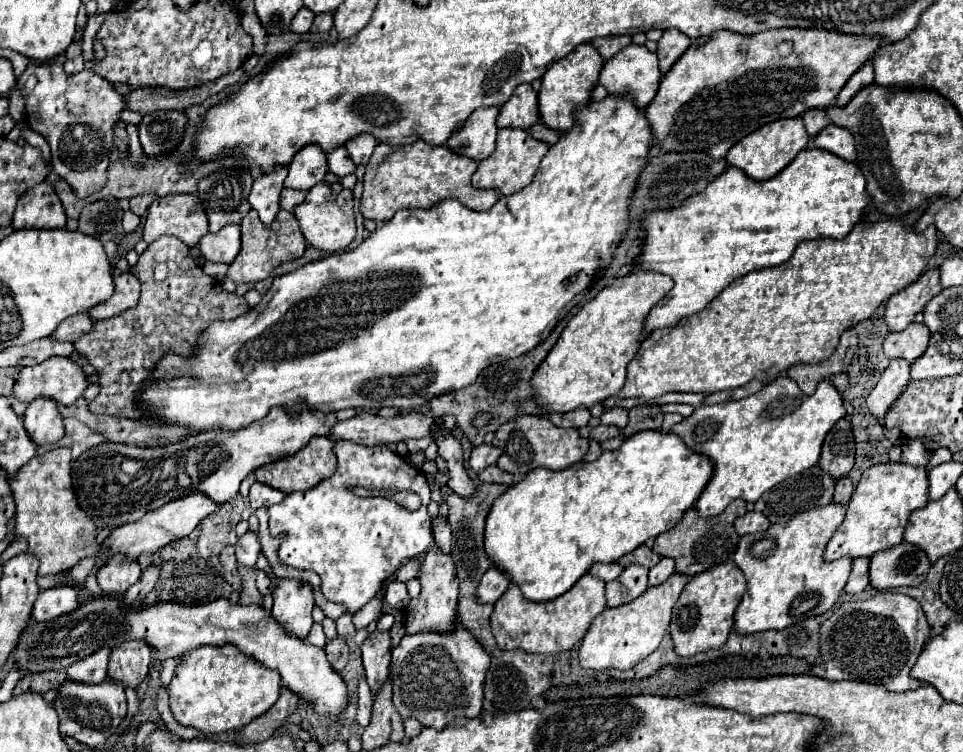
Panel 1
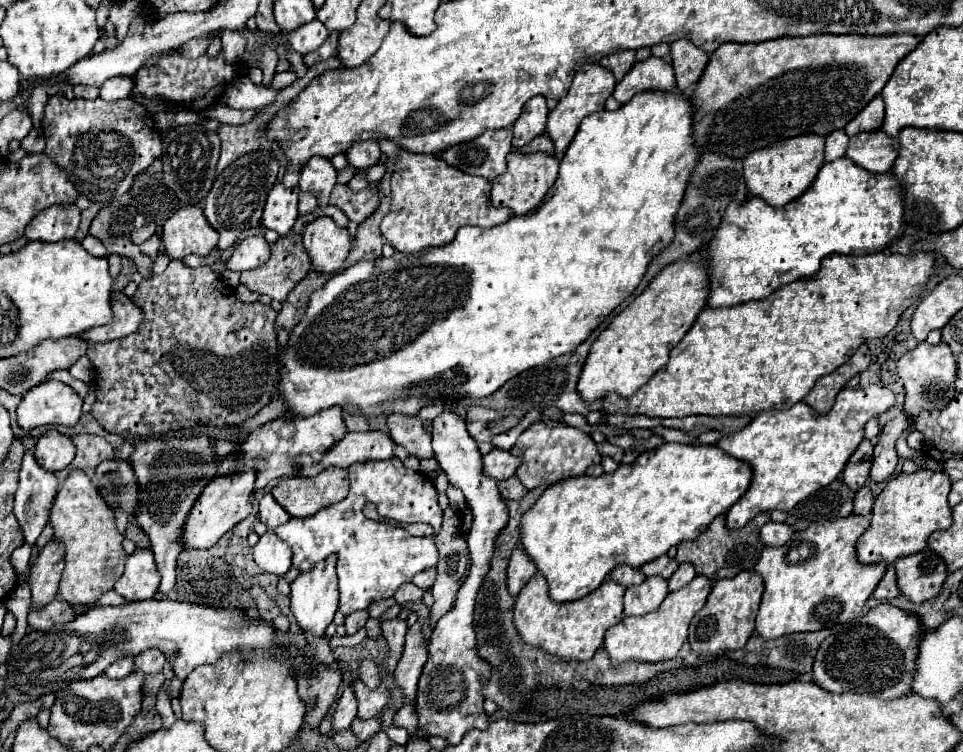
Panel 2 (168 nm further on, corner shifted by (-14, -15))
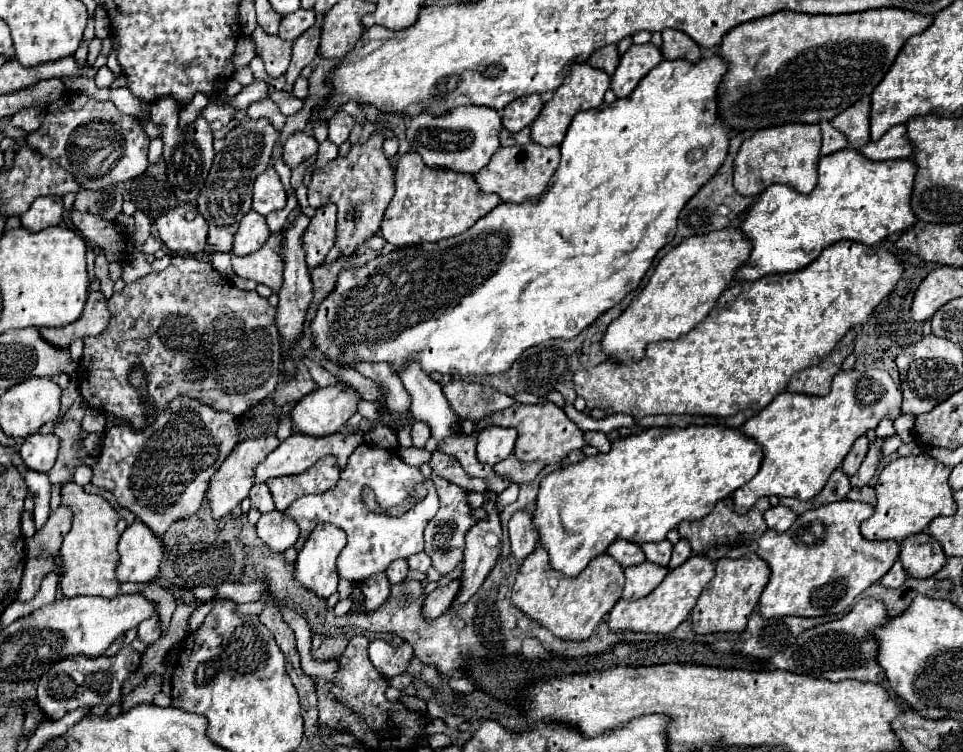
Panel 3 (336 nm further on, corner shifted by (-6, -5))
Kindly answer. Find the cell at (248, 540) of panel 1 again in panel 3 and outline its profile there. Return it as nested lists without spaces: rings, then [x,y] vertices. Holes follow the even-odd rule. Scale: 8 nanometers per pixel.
[[[278,510],[262,514],[256,524],[256,530],[262,542],[274,552],[288,550],[290,546],[296,544],[300,536],[300,528],[294,522],[294,518],[286,518],[284,512],[278,512]]]

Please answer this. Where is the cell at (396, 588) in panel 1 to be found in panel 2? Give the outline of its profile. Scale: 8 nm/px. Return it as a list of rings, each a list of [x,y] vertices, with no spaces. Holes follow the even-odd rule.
[[[412,582],[410,584],[404,584],[396,594],[394,594],[394,600],[398,604],[410,604],[410,602],[420,602],[424,596],[424,590],[420,590],[418,586],[414,586]]]

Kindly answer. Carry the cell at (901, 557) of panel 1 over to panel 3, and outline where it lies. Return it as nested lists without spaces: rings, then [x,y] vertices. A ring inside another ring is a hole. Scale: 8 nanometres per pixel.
[[[920,532],[902,540],[900,562],[912,578],[930,578],[946,564],[946,556],[936,538]]]

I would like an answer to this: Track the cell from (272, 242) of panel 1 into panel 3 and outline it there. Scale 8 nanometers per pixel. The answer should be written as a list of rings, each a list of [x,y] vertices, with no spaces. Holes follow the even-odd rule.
[[[280,232],[272,234],[266,244],[248,256],[232,256],[232,266],[236,276],[250,278],[260,284],[266,284],[274,292],[282,286],[282,258],[278,256],[280,250]]]

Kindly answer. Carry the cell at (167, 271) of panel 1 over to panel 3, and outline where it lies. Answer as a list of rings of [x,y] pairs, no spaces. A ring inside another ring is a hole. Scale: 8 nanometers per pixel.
[[[174,256],[166,270],[150,272],[148,276],[126,284],[122,292],[108,300],[108,310],[112,314],[108,326],[98,336],[84,338],[84,356],[76,370],[80,394],[92,408],[100,408],[142,428],[148,410],[168,406],[176,396],[190,396],[220,412],[224,410],[240,416],[276,390],[276,380],[282,372],[280,336],[274,326],[276,308],[254,290],[238,290],[222,278],[210,262],[200,262],[192,256]],[[136,364],[148,374],[148,400],[144,402],[126,378]]]

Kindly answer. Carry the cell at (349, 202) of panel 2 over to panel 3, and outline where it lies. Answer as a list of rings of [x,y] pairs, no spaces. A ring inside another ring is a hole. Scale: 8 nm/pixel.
[[[374,130],[366,142],[352,144],[348,156],[338,156],[330,164],[316,168],[308,184],[308,202],[312,206],[320,208],[330,202],[338,206],[336,248],[342,258],[356,256],[360,246],[378,232],[382,216],[394,196],[394,170],[390,160],[384,156],[384,140],[382,132]]]

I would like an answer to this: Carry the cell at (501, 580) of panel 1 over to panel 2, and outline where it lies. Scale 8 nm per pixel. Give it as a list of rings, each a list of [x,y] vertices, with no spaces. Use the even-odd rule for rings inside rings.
[[[518,544],[510,556],[508,570],[506,570],[506,584],[508,584],[510,596],[516,598],[534,574],[536,574],[534,564],[530,562],[530,558],[526,558],[526,554],[520,550],[520,544]]]

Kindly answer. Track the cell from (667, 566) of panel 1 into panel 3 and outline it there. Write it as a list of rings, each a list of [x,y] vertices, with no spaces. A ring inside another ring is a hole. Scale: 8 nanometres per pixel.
[[[680,538],[676,544],[674,544],[674,552],[672,552],[672,560],[670,560],[670,570],[678,568],[680,564],[684,564],[688,558],[692,556],[692,548],[690,548],[690,542]]]

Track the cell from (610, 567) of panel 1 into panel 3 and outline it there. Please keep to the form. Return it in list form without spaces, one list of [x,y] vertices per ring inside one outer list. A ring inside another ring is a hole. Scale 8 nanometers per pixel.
[[[614,540],[608,550],[606,550],[612,558],[616,558],[616,562],[624,568],[628,566],[636,566],[642,564],[646,558],[642,554],[642,548],[630,540]]]

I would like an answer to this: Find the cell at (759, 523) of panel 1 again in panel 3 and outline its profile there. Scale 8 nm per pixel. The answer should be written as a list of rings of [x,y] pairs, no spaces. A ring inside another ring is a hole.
[[[774,506],[774,508],[766,510],[764,518],[766,518],[768,528],[772,528],[772,530],[776,530],[776,532],[786,532],[786,530],[794,524],[794,520],[796,520],[798,516],[796,516],[796,512],[790,510],[788,506]]]

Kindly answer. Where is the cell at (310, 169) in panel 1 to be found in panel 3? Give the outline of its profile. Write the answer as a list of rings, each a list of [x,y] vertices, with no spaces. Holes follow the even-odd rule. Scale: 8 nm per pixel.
[[[294,132],[284,142],[284,162],[288,168],[294,168],[308,158],[312,158],[318,150],[318,142],[310,132]]]

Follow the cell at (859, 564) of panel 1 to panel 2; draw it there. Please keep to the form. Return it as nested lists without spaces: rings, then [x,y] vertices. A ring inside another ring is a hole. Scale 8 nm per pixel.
[[[888,566],[886,574],[882,576],[882,580],[878,582],[876,590],[872,592],[872,596],[876,600],[892,600],[896,598],[900,592],[898,592],[898,586],[896,586],[896,574],[894,574],[894,566]]]

